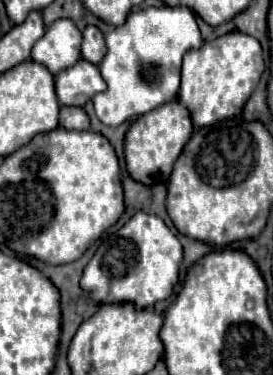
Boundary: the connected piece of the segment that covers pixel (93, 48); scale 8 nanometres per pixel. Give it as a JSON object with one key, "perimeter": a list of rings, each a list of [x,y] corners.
{"perimeter":[[[87,26],[83,30],[83,46],[81,46],[81,56],[85,60],[91,60],[91,64],[99,64],[103,60],[107,52],[107,46],[105,46],[105,40],[103,40],[103,34],[99,28],[95,26]]]}

